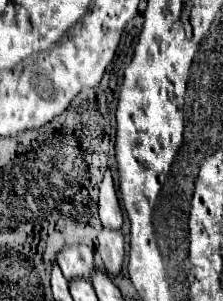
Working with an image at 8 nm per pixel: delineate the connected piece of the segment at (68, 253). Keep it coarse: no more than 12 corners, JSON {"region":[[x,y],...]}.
{"region":[[66,247],[58,267],[68,281],[92,281],[92,249]]}

